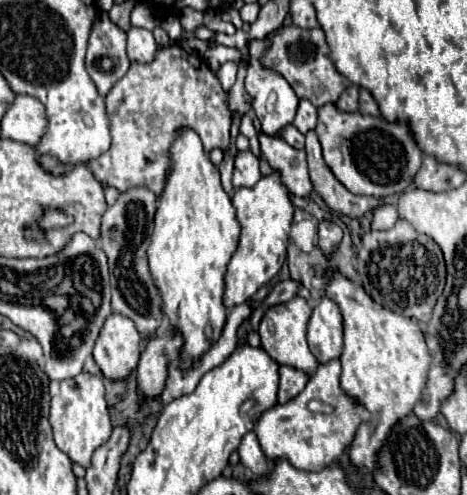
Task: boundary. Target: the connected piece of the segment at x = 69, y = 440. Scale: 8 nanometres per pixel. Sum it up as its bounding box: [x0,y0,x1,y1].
[49,371,113,469]

